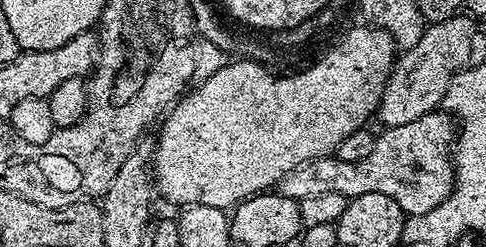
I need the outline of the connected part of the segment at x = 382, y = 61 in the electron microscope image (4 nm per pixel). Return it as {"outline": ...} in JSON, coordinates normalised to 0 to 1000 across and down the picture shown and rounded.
{"outline":[[[749,105],[751,113],[726,113],[710,150],[702,178],[693,178],[654,259],[644,259],[638,275],[628,275],[621,291],[611,291],[605,308],[568,308],[562,291],[545,279],[543,255],[523,239],[500,235],[481,239],[451,296],[407,336],[395,364],[383,368],[381,385],[364,409],[360,433],[337,474],[335,551],[323,571],[319,591],[319,745],[331,777],[356,826],[370,834],[434,834],[436,842],[477,846],[496,822],[498,810],[512,806],[514,794],[539,789],[560,765],[595,696],[605,696],[619,664],[630,664],[642,648],[654,648],[660,632],[681,632],[693,611],[693,595],[708,575],[722,543],[737,534],[741,518],[753,514],[763,474],[774,457],[784,421],[784,385],[792,364],[792,340],[800,328],[800,304],[809,296],[813,255],[813,182],[788,117],[774,105]]]}

